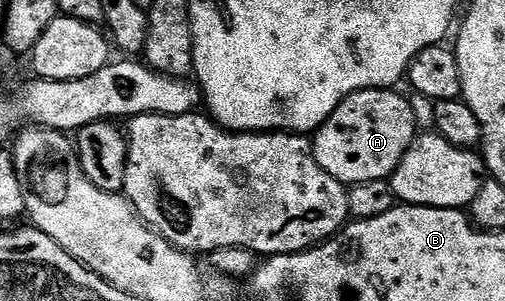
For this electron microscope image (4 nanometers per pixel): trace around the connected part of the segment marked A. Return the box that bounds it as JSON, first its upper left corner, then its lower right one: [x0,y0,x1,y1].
[310,89,418,187]

